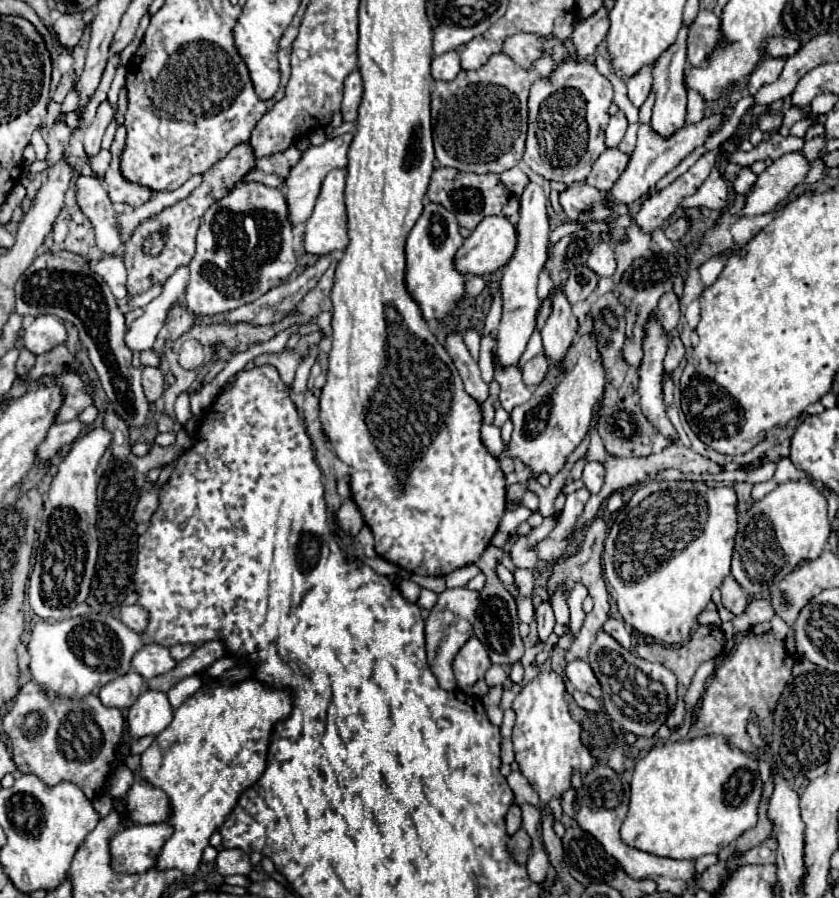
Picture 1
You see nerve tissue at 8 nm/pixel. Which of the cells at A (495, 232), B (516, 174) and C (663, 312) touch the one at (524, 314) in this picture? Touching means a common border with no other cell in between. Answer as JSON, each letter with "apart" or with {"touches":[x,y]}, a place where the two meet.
{"A":{"touches":[516,243]},"B":{"touches":[524,188]},"C":"apart"}

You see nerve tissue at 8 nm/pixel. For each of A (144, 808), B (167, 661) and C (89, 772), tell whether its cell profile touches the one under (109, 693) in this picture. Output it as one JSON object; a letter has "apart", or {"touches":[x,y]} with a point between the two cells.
{"A":"apart","B":{"touches":[140,674]},"C":{"touches":[105,705]}}

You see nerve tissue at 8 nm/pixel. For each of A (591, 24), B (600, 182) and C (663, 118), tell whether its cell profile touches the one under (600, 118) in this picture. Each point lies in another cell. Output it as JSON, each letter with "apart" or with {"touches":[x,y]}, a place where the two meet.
{"A":{"touches":[577,59]},"B":{"touches":[594,162]},"C":"apart"}

